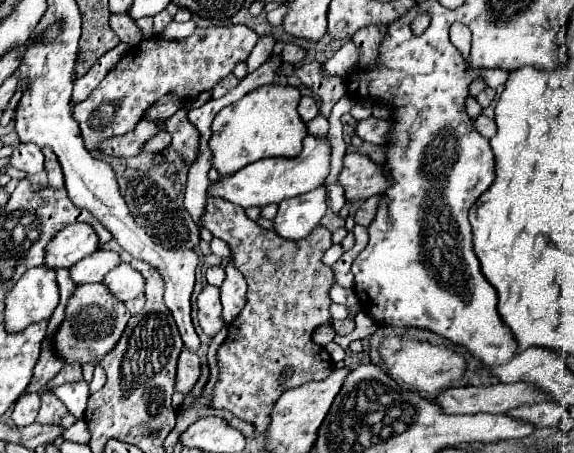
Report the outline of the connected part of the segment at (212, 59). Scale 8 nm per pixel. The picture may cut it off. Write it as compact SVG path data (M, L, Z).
M245 25L207 27L187 39L143 39L121 57L121 61L83 103L73 107L73 117L81 127L85 147L89 151L97 151L103 139L133 131L145 109L163 95L175 93L187 101L195 99L203 91L209 91L219 79L233 71L237 61L245 61L249 57L255 43L257 33Z

